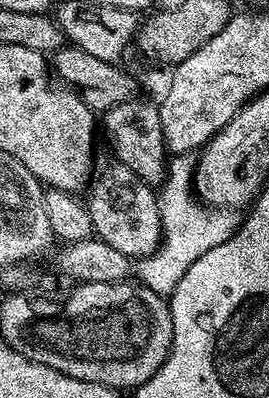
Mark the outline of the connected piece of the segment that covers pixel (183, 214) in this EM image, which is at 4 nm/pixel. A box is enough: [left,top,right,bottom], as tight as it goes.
[135,154,234,298]

